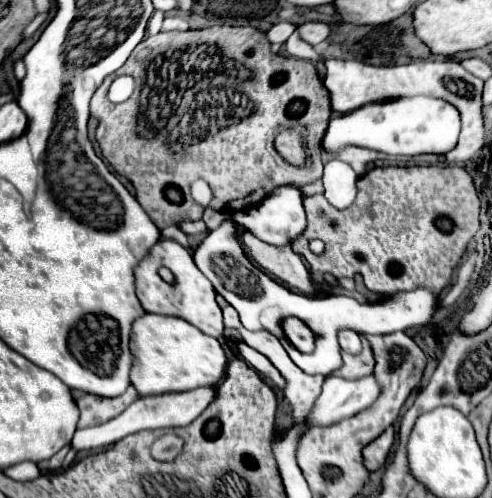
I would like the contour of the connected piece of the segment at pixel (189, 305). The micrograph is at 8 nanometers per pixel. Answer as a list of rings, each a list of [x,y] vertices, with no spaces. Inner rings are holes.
[[[161,238],[153,246],[153,250],[149,250],[147,256],[137,264],[133,274],[135,274],[135,292],[137,292],[137,298],[145,312],[177,316],[177,318],[187,320],[189,324],[193,324],[207,336],[213,336],[213,338],[223,336],[223,318],[221,318],[221,308],[215,302],[215,290],[213,290],[211,282],[199,272],[191,254],[181,244],[177,244],[175,240]],[[161,266],[165,266],[173,272],[173,276],[175,276],[173,284],[167,284],[157,274],[157,270]]]

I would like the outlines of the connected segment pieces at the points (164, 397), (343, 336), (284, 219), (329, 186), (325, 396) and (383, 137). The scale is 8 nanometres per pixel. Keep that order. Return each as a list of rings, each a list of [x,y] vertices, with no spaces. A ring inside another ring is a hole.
[[[197,388],[189,392],[179,392],[179,394],[153,394],[153,396],[143,396],[133,402],[133,406],[125,408],[119,416],[105,424],[97,424],[91,428],[81,428],[73,434],[71,446],[75,450],[91,450],[91,448],[101,448],[109,446],[129,434],[135,434],[139,430],[153,430],[153,428],[173,428],[173,426],[187,426],[193,422],[205,406],[215,398],[215,388]]]
[[[341,330],[339,332],[339,346],[343,352],[359,354],[361,352],[361,338],[351,330]]]
[[[279,186],[267,198],[261,206],[253,206],[247,210],[233,212],[233,218],[237,220],[239,226],[247,228],[253,232],[257,238],[261,238],[267,244],[273,246],[285,246],[289,244],[295,236],[299,236],[305,228],[305,210],[303,210],[303,194],[295,186]]]
[[[339,160],[325,164],[323,186],[325,186],[325,198],[329,200],[331,206],[339,210],[347,208],[355,200],[355,194],[357,194],[355,182],[357,182],[357,174],[353,172],[349,164],[339,162]]]
[[[327,376],[323,382],[323,390],[309,410],[305,422],[311,426],[331,426],[343,418],[365,410],[371,402],[375,402],[379,394],[379,386],[375,378],[365,376],[359,380],[345,380],[337,376]]]
[[[429,96],[399,98],[393,102],[377,102],[353,110],[345,116],[335,116],[323,138],[327,150],[341,150],[345,146],[361,146],[385,154],[447,154],[457,146],[459,112],[449,102]]]

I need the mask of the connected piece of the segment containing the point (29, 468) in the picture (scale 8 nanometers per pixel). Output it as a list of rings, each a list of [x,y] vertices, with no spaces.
[[[21,462],[17,466],[11,466],[9,470],[5,470],[5,474],[13,480],[19,480],[19,482],[27,482],[27,480],[35,480],[41,472],[37,470],[37,464],[35,462]]]

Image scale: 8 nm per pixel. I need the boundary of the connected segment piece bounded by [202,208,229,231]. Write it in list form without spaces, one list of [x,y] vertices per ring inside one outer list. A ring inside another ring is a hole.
[[[207,208],[204,211],[202,220],[205,222],[207,229],[209,231],[213,231],[215,228],[218,228],[218,226],[223,220],[225,220],[225,218],[227,218],[227,216],[229,216],[229,214],[226,212],[219,212],[211,208]]]

